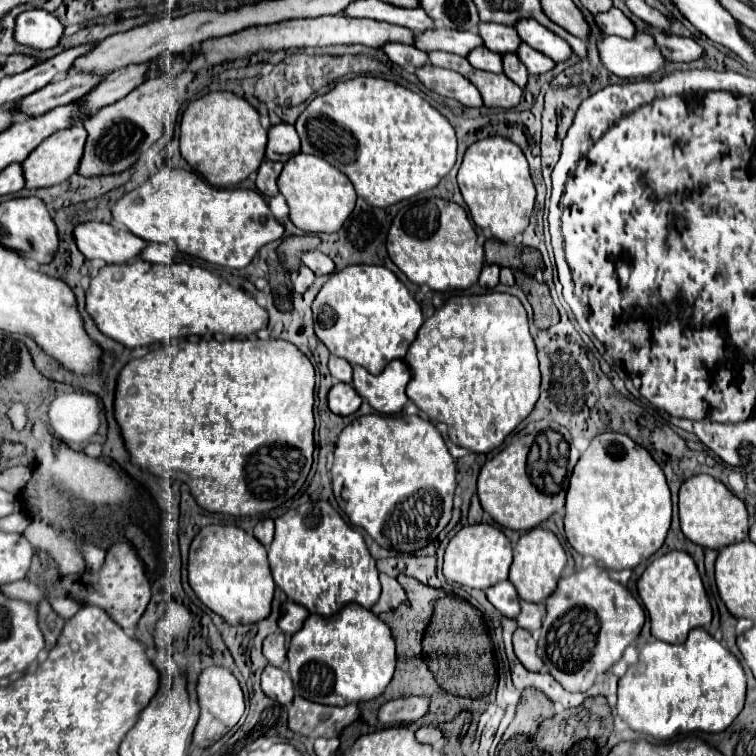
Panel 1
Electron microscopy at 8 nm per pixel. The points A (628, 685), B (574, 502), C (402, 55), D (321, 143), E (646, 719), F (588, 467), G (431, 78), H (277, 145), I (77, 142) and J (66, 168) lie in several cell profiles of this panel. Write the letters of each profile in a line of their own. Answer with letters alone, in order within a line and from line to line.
A E
B F
C
D
G
H
I J

